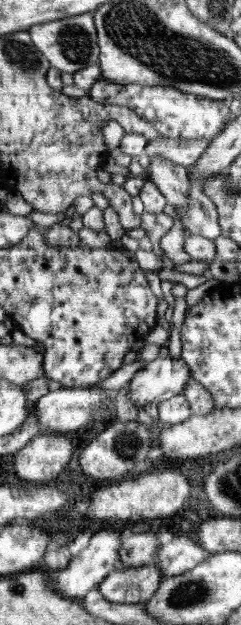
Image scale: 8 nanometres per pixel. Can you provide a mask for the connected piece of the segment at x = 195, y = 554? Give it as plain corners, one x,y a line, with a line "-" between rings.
181,532
172,541
159,547
155,564
162,570
162,578
175,577
191,571
208,555
201,541
193,541
185,532

